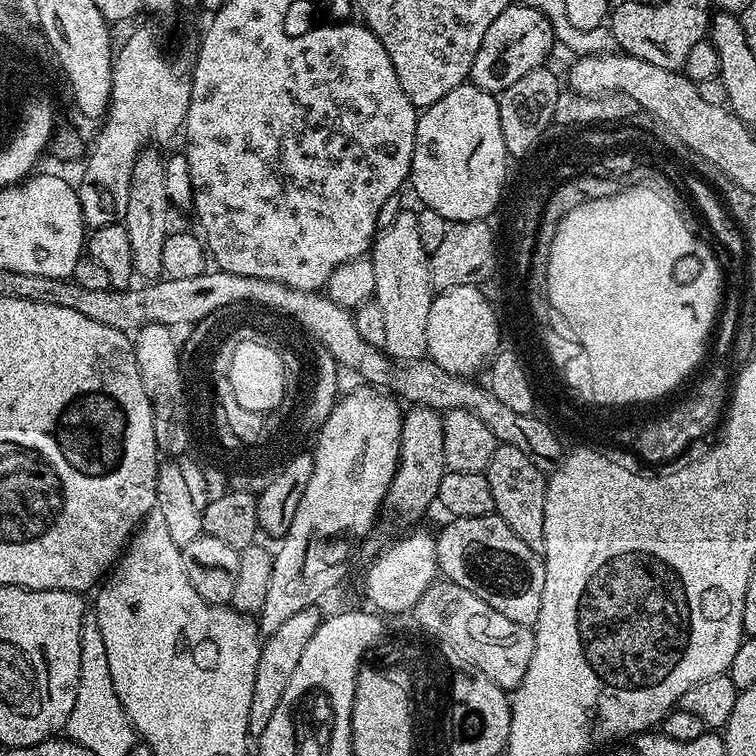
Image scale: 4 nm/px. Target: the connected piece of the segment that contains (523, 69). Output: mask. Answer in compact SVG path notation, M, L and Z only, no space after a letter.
M514 2L502 10L502 14L494 18L490 30L486 30L486 38L482 38L478 54L474 54L471 83L493 94L505 92L514 86L514 82L518 82L518 78L526 78L530 70L541 67L547 61L544 59L551 54L552 46L554 47L552 24L546 15Z

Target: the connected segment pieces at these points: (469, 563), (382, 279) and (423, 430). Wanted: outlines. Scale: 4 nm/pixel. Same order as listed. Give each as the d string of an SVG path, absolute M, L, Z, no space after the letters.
M457 516L447 521L441 532L435 533L436 537L436 562L439 571L452 583L470 590L470 594L478 594L482 602L494 606L498 614L506 614L510 622L515 624L535 625L538 610L542 606L542 586L544 585L544 562L538 555L537 549L526 546L514 530L501 516L479 516L478 518L462 518Z
M402 210L393 223L385 227L373 241L370 258L375 274L374 302L382 314L383 325L386 329L385 353L393 361L415 362L427 353L426 321L434 295L429 276L428 248L427 246L425 248L422 242L417 216L408 210Z
M412 406L403 413L400 431L400 461L396 467L396 477L386 497L386 508L400 512L404 524L420 520L428 512L431 504L437 503L438 486L442 482L446 465L444 462L444 421L441 413L427 406Z

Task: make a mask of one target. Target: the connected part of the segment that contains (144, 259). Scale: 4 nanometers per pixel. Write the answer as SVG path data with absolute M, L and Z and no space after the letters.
M152 150L141 151L132 166L132 174L128 178L128 217L123 218L122 222L128 229L133 273L137 277L145 276L145 281L152 282L162 273L162 242L166 242L170 231L170 201L166 194L165 157L148 151Z

